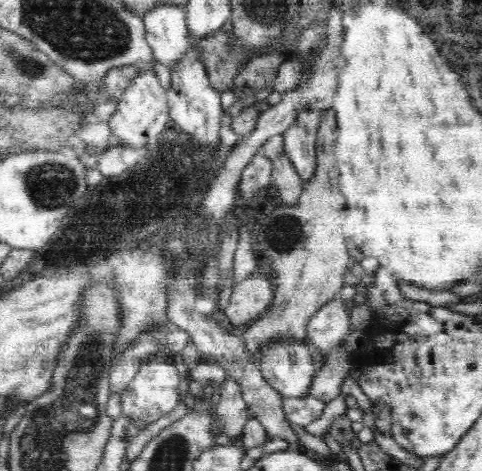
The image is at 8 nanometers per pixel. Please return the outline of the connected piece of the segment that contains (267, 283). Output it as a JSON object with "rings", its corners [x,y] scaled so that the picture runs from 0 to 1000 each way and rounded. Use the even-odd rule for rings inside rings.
{"rings":[[[535,580],[483,601],[477,641],[465,665],[481,692],[502,692],[544,671],[564,645],[568,601]]]}

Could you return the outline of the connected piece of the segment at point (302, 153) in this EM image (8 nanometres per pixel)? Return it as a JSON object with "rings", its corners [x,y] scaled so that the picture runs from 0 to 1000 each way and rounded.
{"rings":[[[622,231],[610,259],[587,280],[591,327],[610,352],[627,391],[656,363],[656,299],[664,231]]]}

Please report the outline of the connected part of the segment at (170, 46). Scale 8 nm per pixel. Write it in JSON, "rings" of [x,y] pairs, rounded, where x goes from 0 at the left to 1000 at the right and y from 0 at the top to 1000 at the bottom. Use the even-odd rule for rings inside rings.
{"rings":[[[342,6],[299,28],[305,91],[332,136],[353,142],[382,117],[392,98],[394,68],[386,57],[384,19],[378,11]]]}

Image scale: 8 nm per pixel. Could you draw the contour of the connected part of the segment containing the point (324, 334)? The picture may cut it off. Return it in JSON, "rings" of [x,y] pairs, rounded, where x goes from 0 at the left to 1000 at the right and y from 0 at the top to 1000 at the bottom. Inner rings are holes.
{"rings":[[[695,631],[647,669],[633,726],[672,749],[712,726],[714,715],[726,707],[726,692],[726,660],[712,635]]]}

